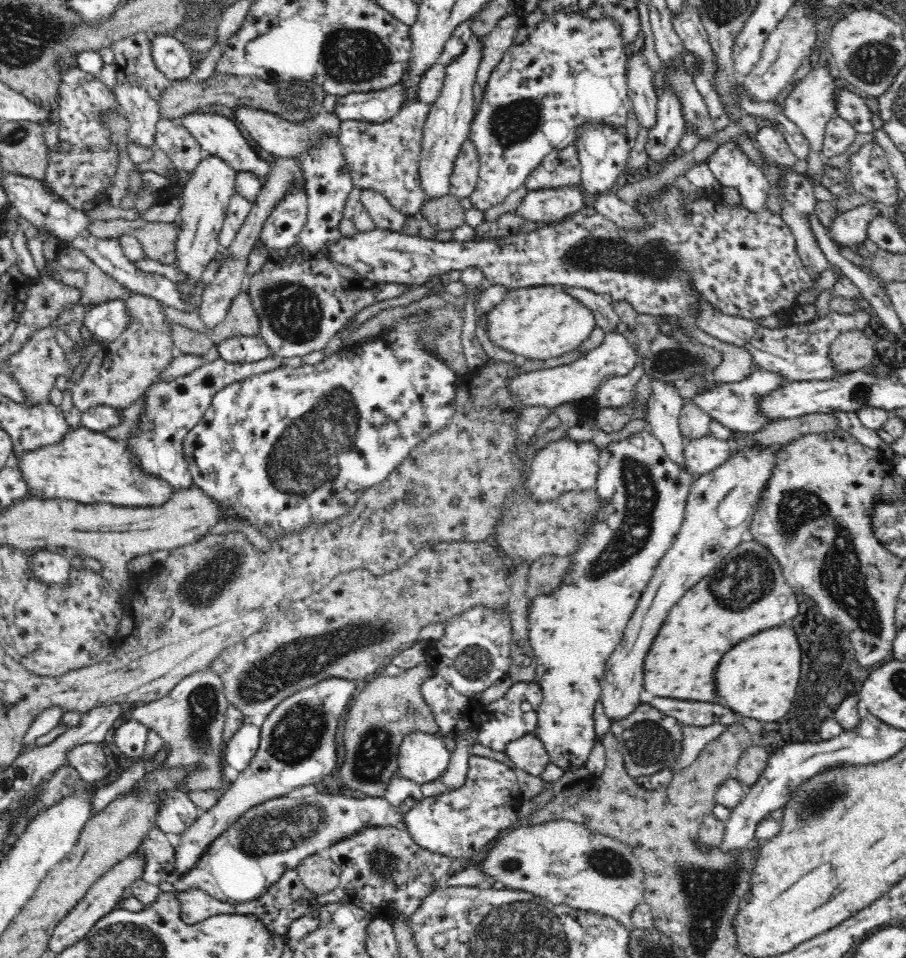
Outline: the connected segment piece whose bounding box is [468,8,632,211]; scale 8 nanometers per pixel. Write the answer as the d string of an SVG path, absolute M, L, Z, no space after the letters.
M560 8L546 20L530 28L526 40L514 42L505 50L490 72L482 100L475 110L469 138L480 161L478 182L469 196L475 208L488 210L504 202L506 196L525 184L529 174L556 149L562 150L577 140L576 130L587 123L624 127L632 101L627 89L627 60L620 25L606 19L587 19L579 12Z

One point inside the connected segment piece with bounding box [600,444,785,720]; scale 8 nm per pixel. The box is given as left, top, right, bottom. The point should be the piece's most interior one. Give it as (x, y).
(720, 507)

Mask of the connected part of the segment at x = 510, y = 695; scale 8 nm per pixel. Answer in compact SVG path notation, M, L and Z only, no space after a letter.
M535 680L527 683L513 683L503 698L480 708L480 728L476 734L477 743L494 750L494 752L502 752L509 742L522 738L528 732L535 732L538 722L537 710L542 698L542 689Z

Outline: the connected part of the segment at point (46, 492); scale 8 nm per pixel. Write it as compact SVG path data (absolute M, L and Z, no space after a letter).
M84 426L70 429L61 443L45 447L28 452L22 460L14 459L12 462L12 465L21 468L30 497L76 501L83 505L108 503L114 506L151 507L165 505L176 492L163 478L147 474L127 441L110 438Z

